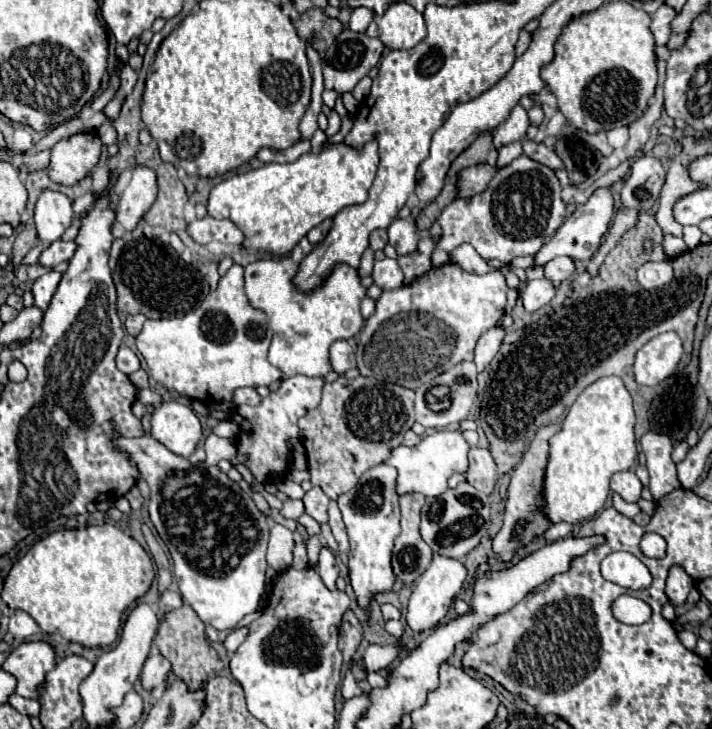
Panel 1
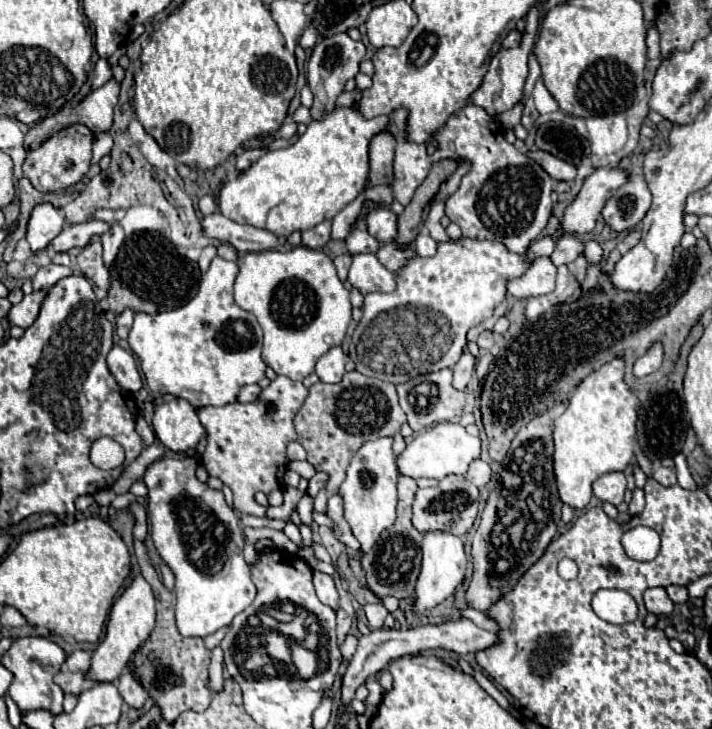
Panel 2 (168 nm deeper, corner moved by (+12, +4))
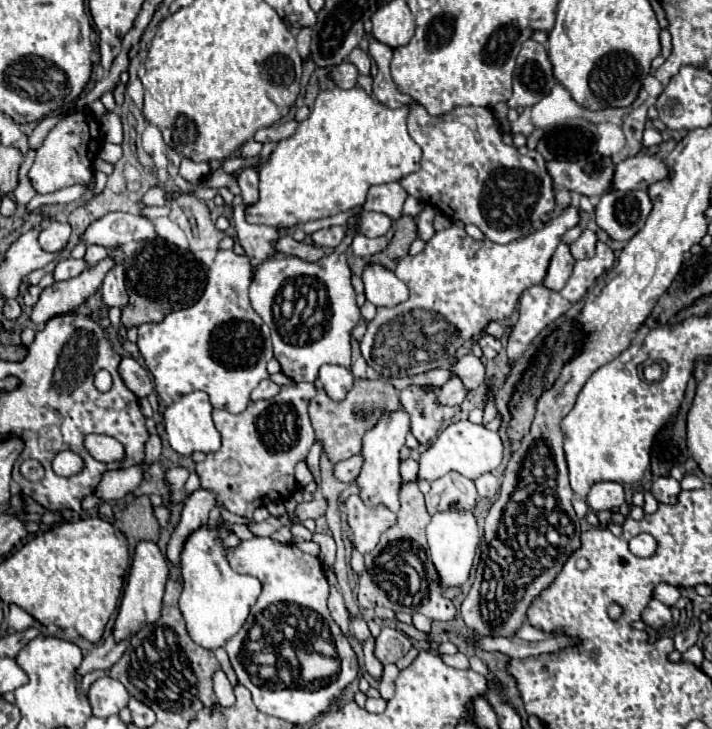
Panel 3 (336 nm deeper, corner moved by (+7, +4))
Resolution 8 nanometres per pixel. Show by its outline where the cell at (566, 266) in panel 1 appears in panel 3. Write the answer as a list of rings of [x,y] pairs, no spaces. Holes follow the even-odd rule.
[[[585,229],[581,233],[581,237],[571,243],[571,255],[575,261],[581,261],[581,259],[587,259],[587,257],[593,257],[595,255],[595,243],[597,243],[597,235],[589,229]]]

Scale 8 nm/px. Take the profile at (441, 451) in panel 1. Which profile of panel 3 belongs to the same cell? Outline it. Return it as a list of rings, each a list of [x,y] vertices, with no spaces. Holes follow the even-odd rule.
[[[457,421],[441,431],[433,445],[421,453],[419,477],[433,481],[443,477],[447,471],[457,471],[469,479],[477,479],[481,473],[493,471],[501,463],[501,453],[503,445],[497,431],[489,431],[483,425],[475,425],[471,421]]]

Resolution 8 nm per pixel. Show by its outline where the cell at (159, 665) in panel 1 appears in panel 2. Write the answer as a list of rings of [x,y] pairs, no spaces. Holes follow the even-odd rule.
[[[124,671],[116,681],[116,685],[120,689],[124,703],[128,703],[132,709],[142,709],[146,705],[148,693],[144,691],[144,687],[140,685],[140,681],[134,677],[132,671]]]

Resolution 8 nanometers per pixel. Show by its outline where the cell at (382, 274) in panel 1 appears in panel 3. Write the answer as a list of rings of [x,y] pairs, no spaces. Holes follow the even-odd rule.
[[[367,263],[361,273],[365,285],[365,297],[373,305],[393,307],[409,297],[409,289],[401,283],[393,271],[385,269],[379,263]]]

